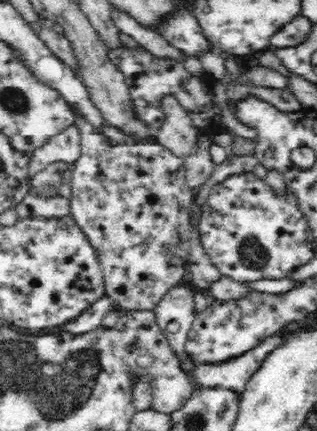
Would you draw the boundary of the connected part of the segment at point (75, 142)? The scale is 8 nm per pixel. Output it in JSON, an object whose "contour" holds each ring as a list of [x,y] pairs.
{"contour":[[[76,125],[68,126],[28,155],[26,174],[31,179],[49,164],[64,161],[72,164],[81,153],[81,135]]]}

